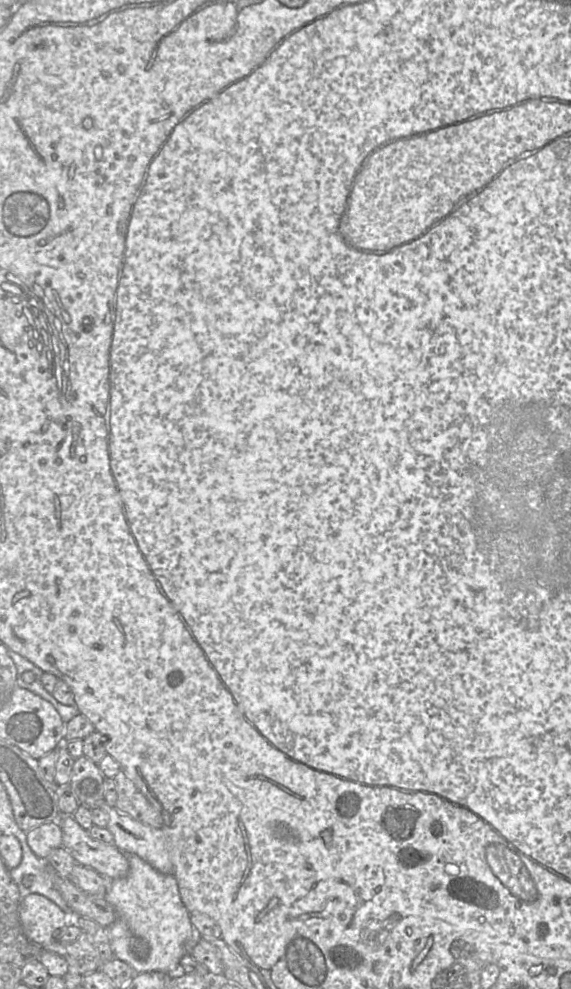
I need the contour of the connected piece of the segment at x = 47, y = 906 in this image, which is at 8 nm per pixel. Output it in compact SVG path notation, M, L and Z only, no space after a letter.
M38 894L21 900L19 918L26 937L40 948L56 942L54 932L75 922L73 914L64 913L54 902Z

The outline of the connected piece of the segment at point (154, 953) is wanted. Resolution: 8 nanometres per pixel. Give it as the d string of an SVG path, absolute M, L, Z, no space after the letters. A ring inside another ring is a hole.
M127 855L129 862L128 873L119 879L108 880L105 899L115 910L118 919L110 926L104 927L109 938L115 959L129 964L135 973L163 972L176 973L180 968L181 959L189 955L191 950L202 938L191 923L190 912L185 907L179 892L177 880L173 874L162 874L149 863L136 855ZM133 938L141 938L149 945L146 958L139 958L132 951L130 942Z

